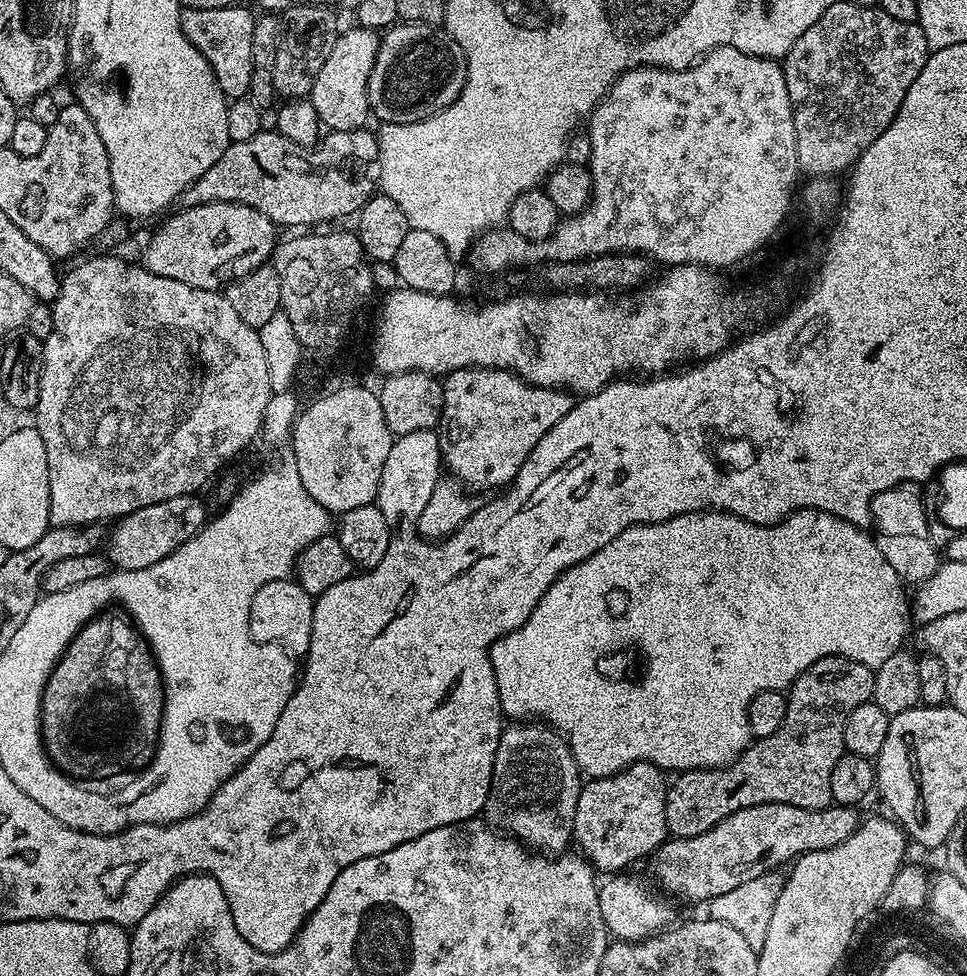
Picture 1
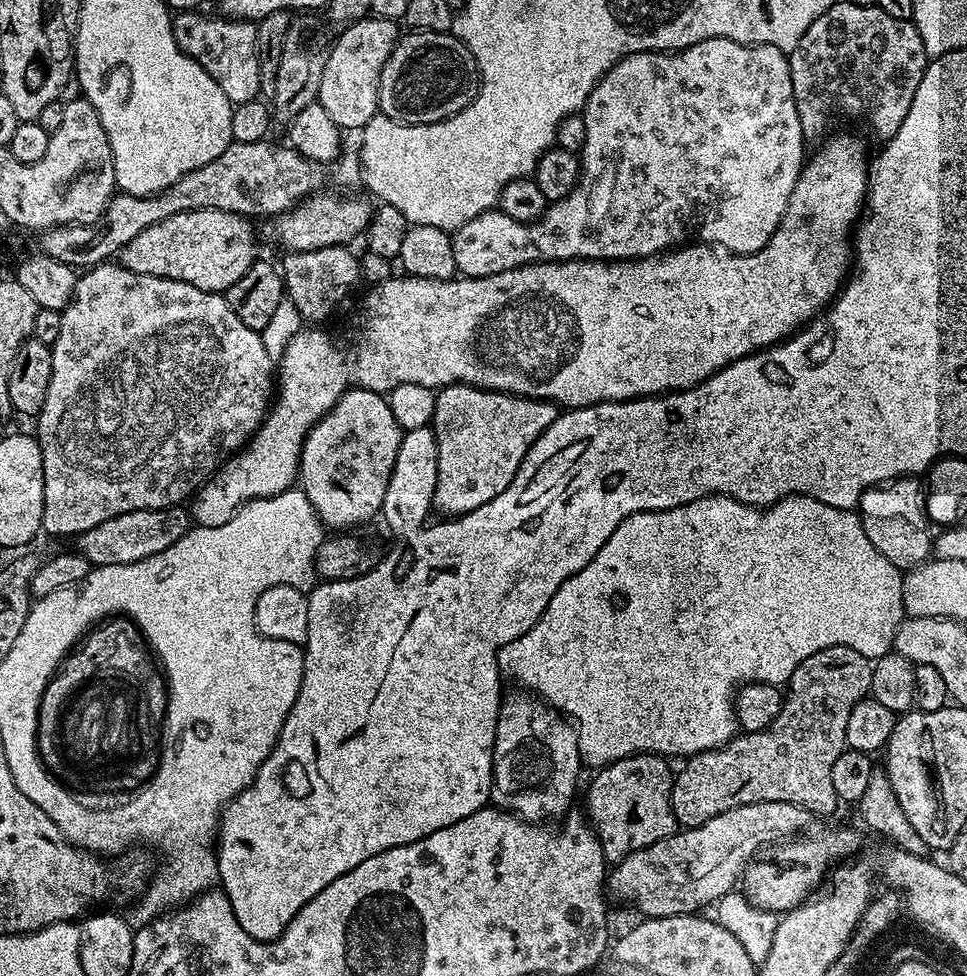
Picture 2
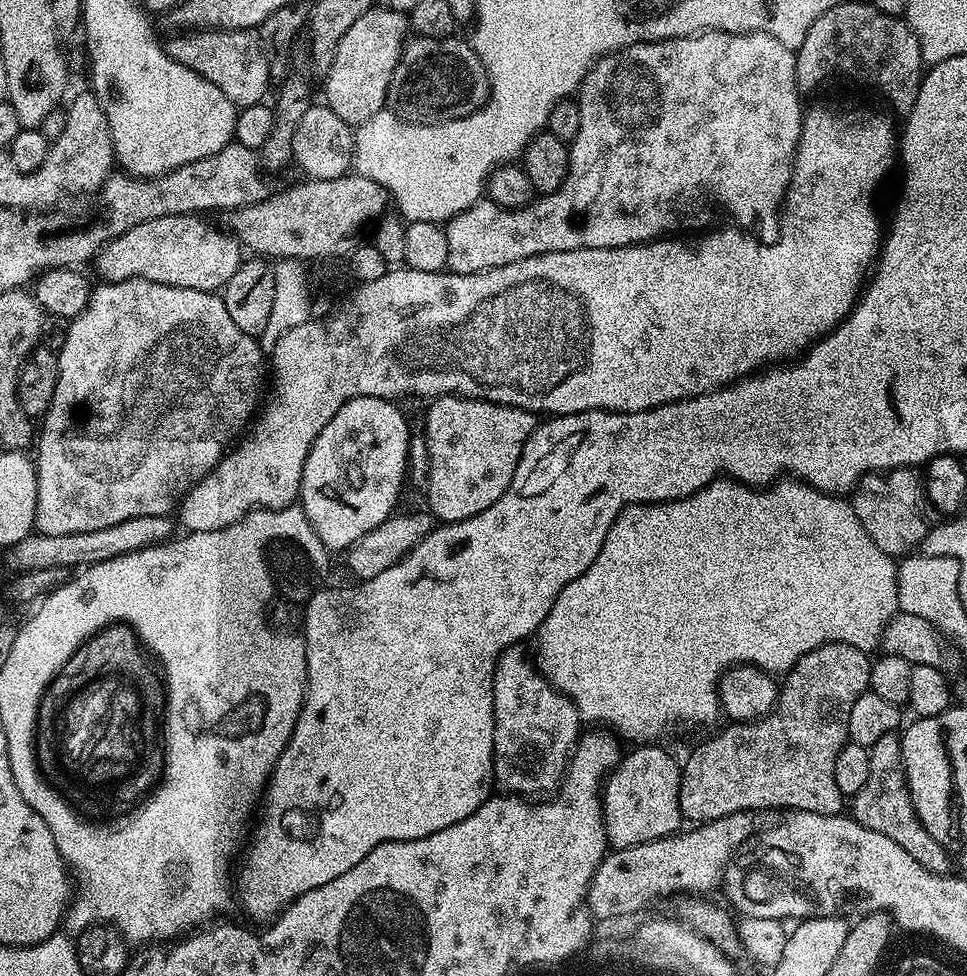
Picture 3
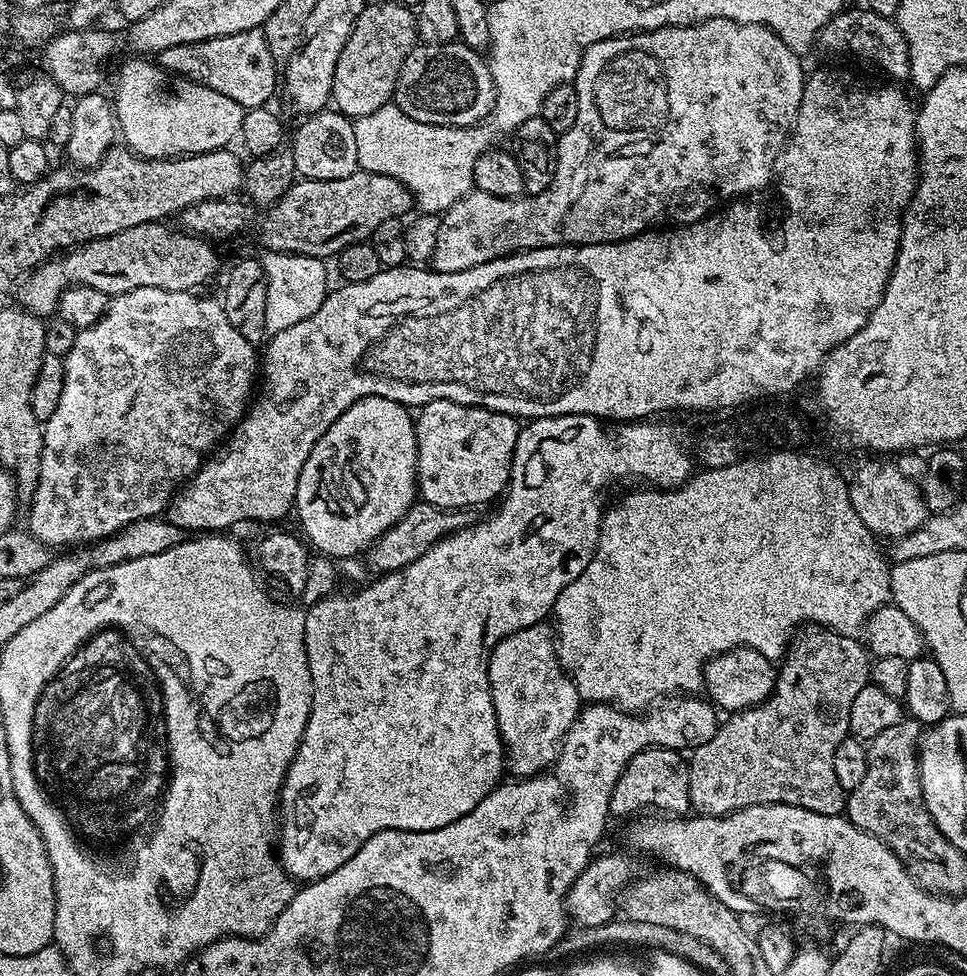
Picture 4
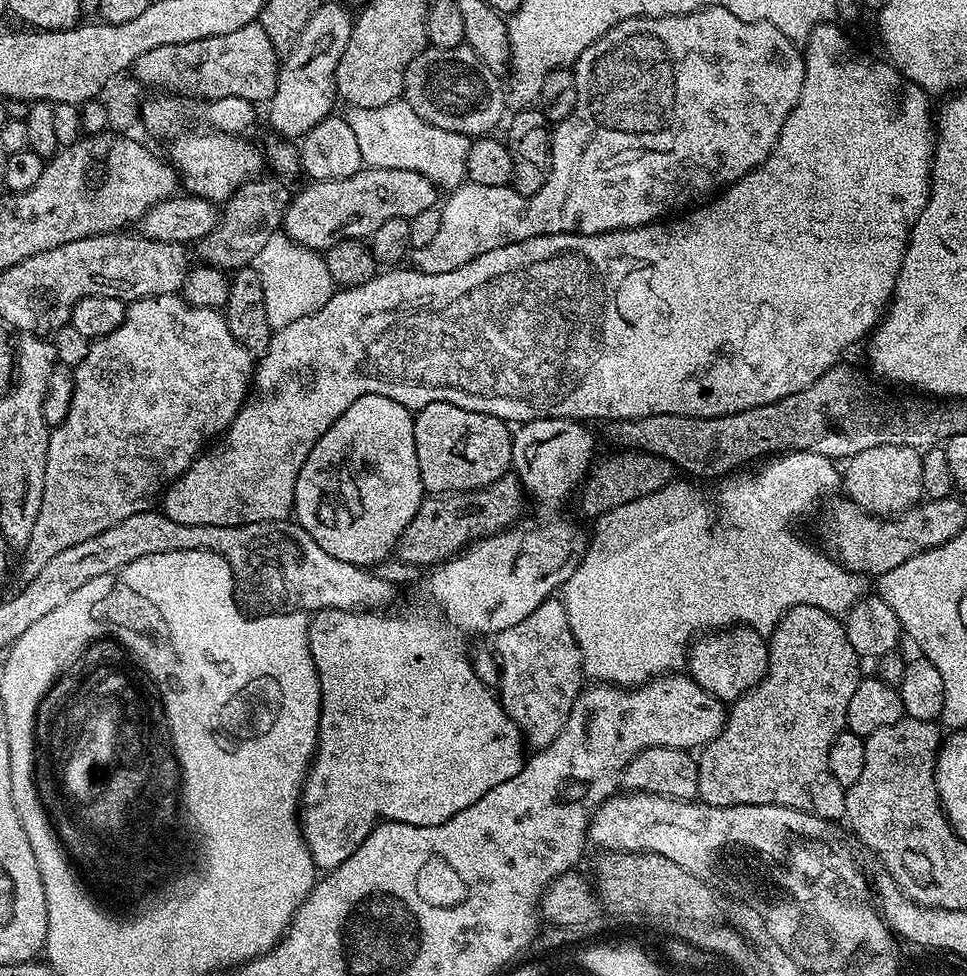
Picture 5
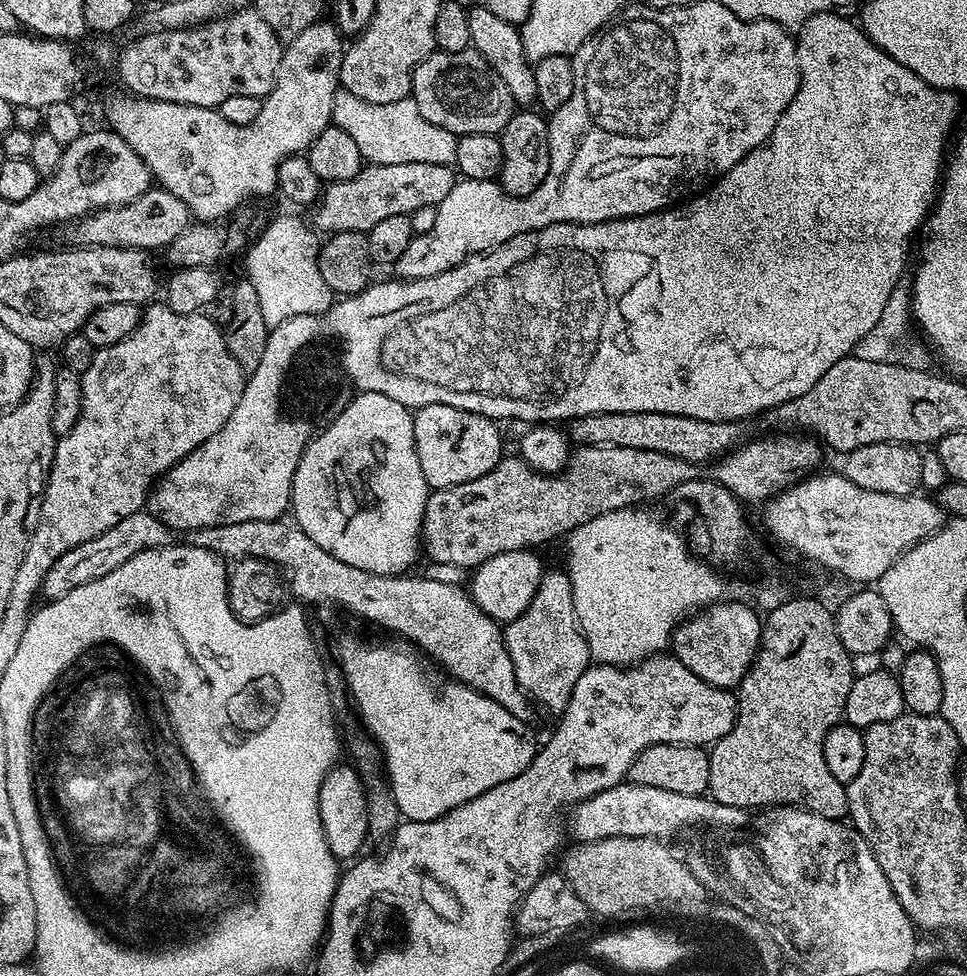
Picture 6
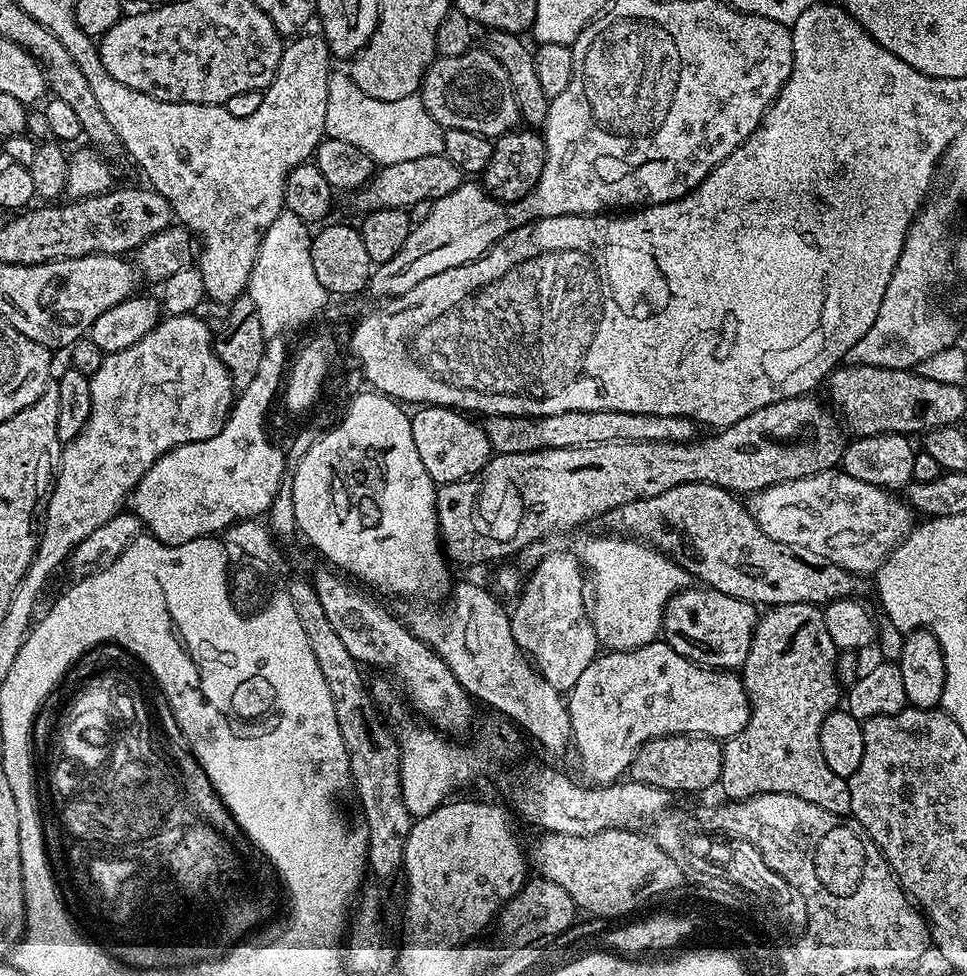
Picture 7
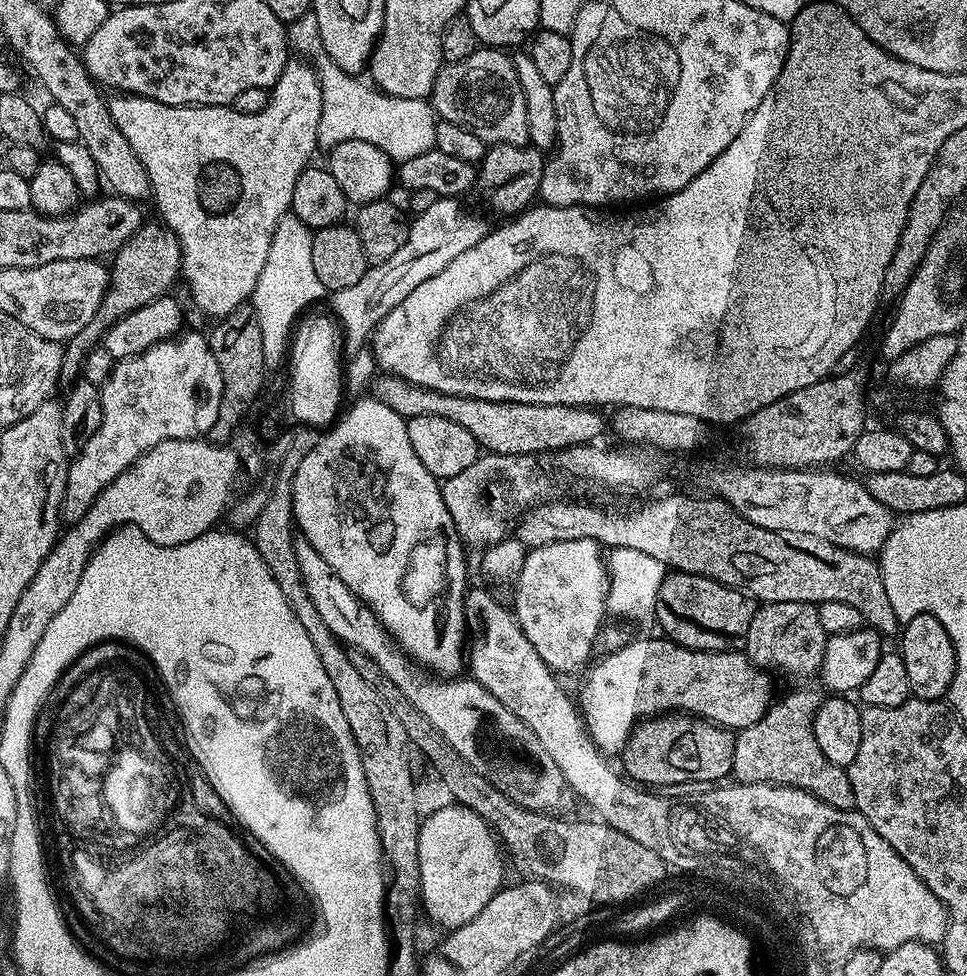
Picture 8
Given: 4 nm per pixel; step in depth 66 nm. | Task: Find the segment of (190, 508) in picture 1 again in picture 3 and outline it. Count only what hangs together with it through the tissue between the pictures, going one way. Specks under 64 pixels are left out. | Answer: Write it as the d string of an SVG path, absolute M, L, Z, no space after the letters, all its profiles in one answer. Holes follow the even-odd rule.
M171 515L143 516L142 518L130 518L126 522L118 522L116 526L106 526L106 530L90 530L82 534L54 534L53 536L31 534L9 547L3 553L5 554L4 560L16 574L44 570L46 567L76 570L81 566L106 562L122 554L130 554L143 548L150 548L154 544L165 543L173 539L172 524L174 528L174 520Z

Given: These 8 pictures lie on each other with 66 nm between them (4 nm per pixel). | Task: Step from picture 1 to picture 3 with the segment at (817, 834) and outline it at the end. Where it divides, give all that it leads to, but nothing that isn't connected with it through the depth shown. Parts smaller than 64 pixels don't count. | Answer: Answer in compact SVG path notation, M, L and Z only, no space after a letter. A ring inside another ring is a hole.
M735 812L699 826L692 826L679 834L663 836L650 842L634 846L617 848L605 855L604 861L594 870L594 876L588 887L586 907L597 921L614 918L616 914L640 914L643 908L651 906L663 896L679 897L681 894L708 894L711 888L719 889L724 879L724 870L736 853L741 851L753 839L752 812Z

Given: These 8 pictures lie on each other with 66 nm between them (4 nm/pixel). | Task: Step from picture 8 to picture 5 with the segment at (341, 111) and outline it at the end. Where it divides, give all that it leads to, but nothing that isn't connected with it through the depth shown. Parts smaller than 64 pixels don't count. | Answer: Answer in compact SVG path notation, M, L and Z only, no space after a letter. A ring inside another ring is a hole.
M402 98L390 102L386 106L374 106L373 108L349 107L346 119L350 130L354 130L354 138L358 142L358 150L362 150L364 164L370 168L393 168L394 170L414 170L418 174L426 174L436 183L437 189L451 190L459 188L466 180L466 154L470 143L469 137L461 132L442 130L438 126L430 126Z

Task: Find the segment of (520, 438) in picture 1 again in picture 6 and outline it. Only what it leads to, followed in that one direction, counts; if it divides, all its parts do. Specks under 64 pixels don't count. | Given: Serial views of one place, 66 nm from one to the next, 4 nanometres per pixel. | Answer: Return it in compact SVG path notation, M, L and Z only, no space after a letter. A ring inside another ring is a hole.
M431 404L415 409L412 421L418 462L422 466L422 474L429 489L432 490L482 478L482 474L494 470L505 451L504 444L500 441L500 432L496 429L499 428L497 421L491 416L462 410L458 406Z

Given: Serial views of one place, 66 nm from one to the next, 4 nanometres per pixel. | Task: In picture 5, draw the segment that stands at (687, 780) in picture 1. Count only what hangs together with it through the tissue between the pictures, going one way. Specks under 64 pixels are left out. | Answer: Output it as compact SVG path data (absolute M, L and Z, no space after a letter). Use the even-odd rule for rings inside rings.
M799 604L794 606L776 624L776 629L770 634L768 640L768 672L760 682L746 693L742 693L738 699L731 702L726 712L724 728L698 752L698 790L697 797L703 803L710 806L734 806L735 804L773 804L774 806L786 806L794 810L802 810L811 816L817 816L829 822L844 820L846 810L846 791L834 774L830 774L830 742L834 742L836 735L847 729L846 710L850 706L850 697L860 684L862 673L860 673L861 656L850 646L850 638L846 638L844 625L833 613L822 610L818 606Z

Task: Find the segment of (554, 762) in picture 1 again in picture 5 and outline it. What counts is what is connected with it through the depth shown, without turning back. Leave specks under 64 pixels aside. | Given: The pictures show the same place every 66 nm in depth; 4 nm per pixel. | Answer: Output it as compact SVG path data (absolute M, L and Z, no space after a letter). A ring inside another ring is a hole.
M563 599L542 602L534 614L510 626L510 630L495 633L495 640L494 655L500 665L498 699L504 713L518 725L533 749L550 746L562 726L566 726L566 718L570 718L570 710L586 680L584 660L570 630Z

